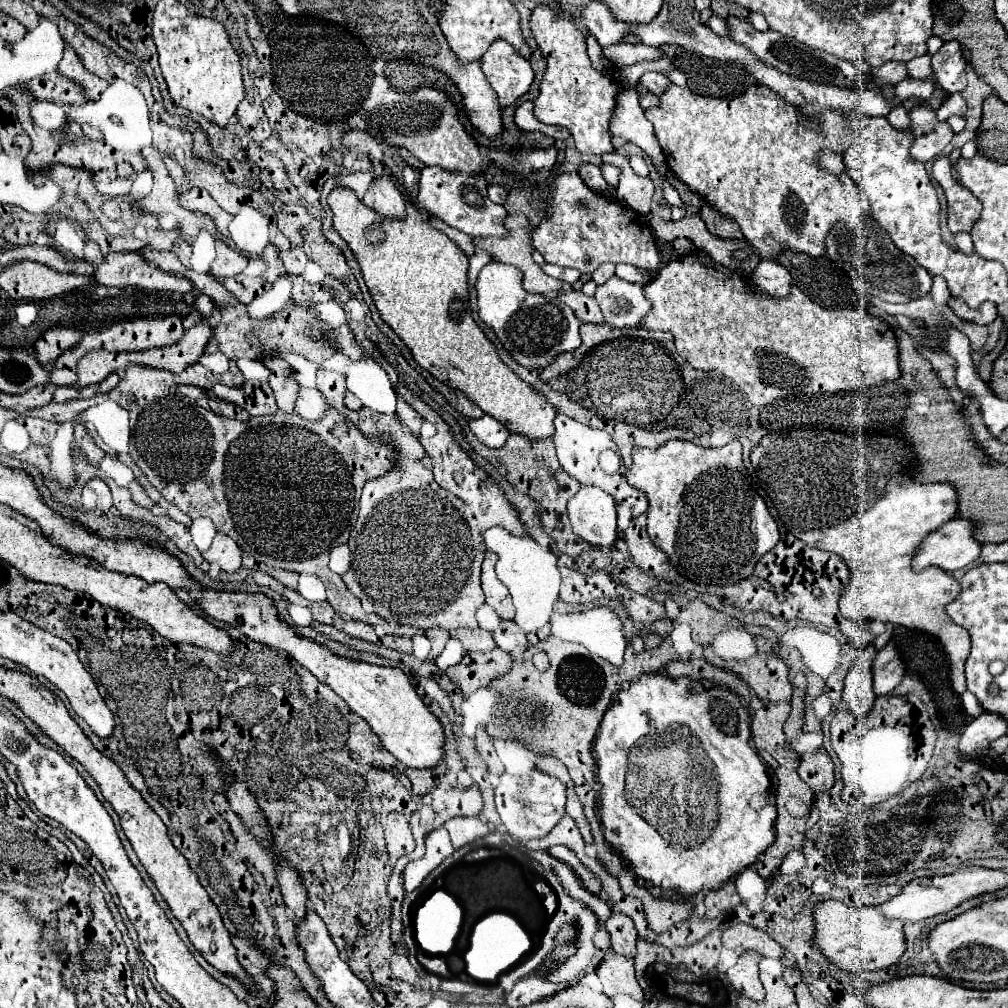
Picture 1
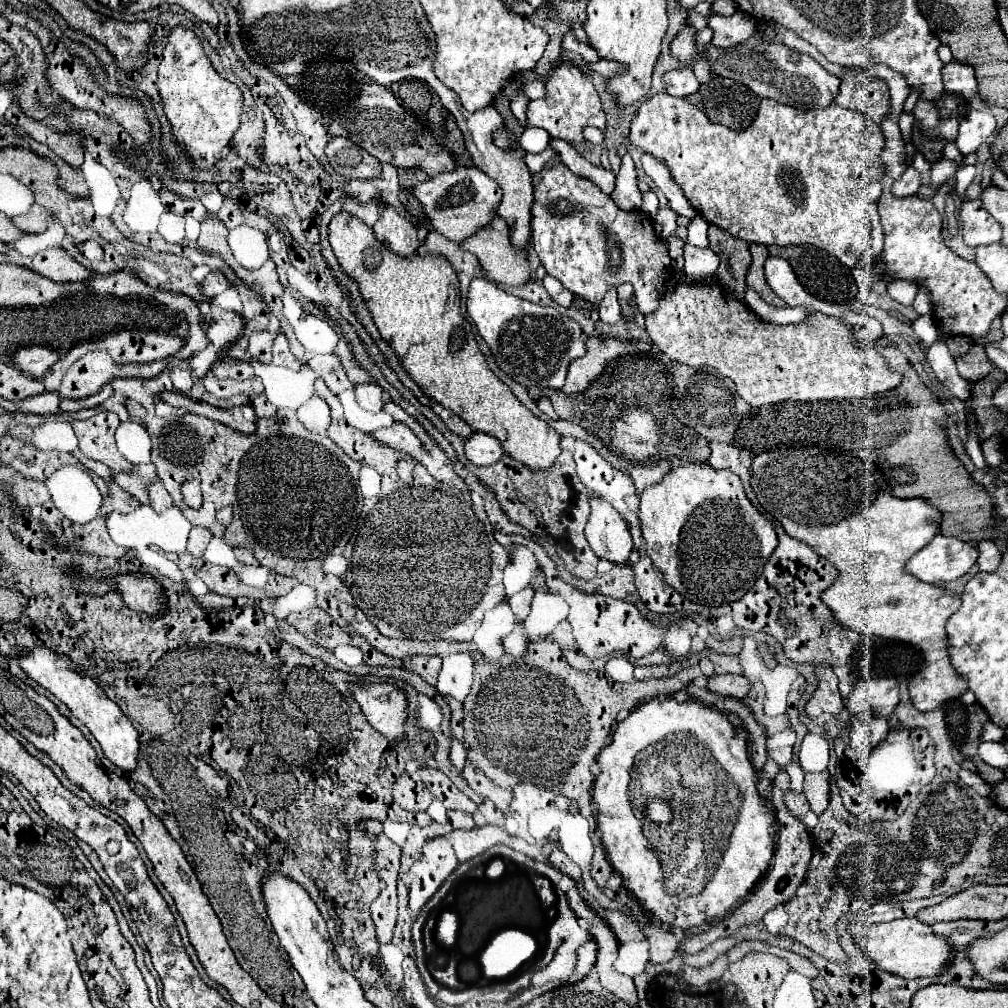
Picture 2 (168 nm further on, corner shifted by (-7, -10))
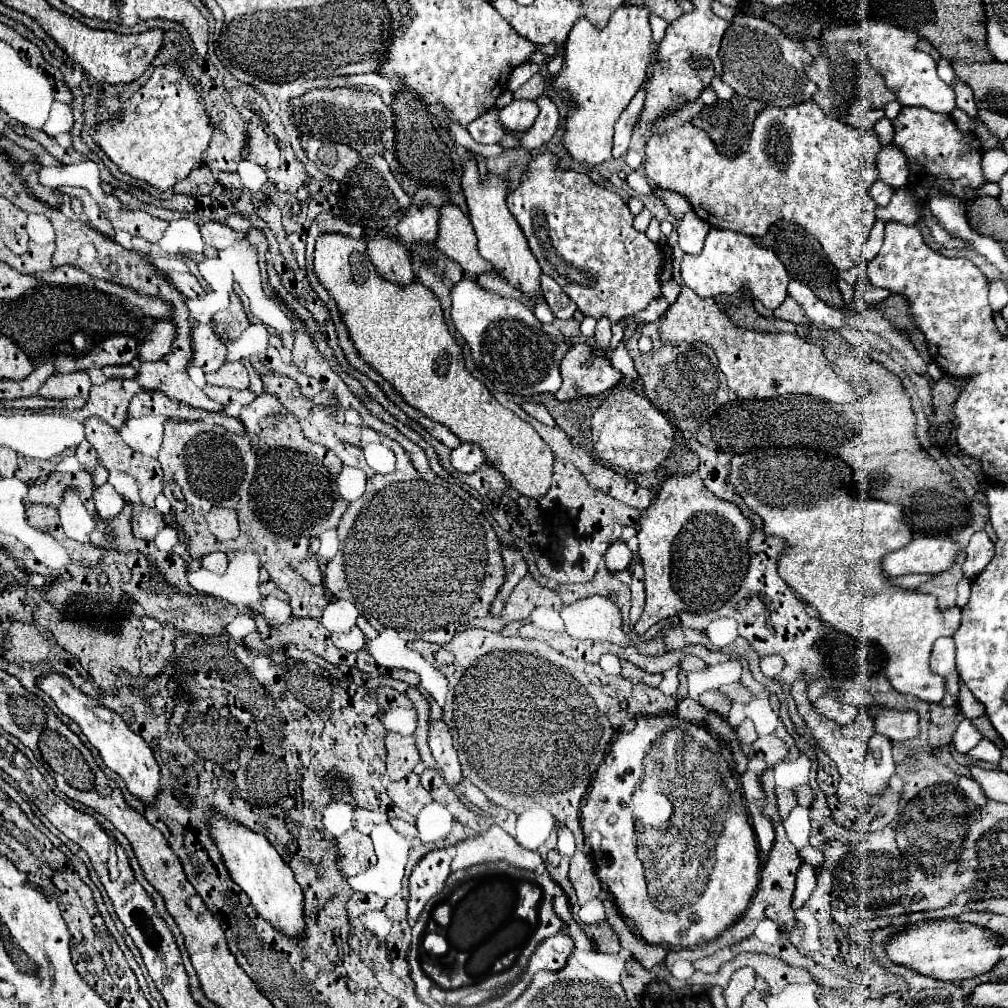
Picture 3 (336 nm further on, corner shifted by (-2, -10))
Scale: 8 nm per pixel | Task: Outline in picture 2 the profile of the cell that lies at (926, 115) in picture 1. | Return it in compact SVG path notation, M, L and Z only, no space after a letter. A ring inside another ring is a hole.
M907 167L905 173L891 185L891 193L897 195L897 197L909 197L909 195L915 195L917 189L919 189L919 179L921 175L913 169L913 167Z

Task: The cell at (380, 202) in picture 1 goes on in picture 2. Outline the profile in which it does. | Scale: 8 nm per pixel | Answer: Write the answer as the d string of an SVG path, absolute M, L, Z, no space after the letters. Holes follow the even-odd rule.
M385 205L373 231L375 231L375 237L395 255L413 257L415 251L419 249L415 219L397 215L397 211L391 205Z

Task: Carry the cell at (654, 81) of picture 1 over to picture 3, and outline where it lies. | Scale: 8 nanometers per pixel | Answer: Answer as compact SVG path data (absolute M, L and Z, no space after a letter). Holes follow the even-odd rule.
M622 3L622 7L610 15L606 27L594 27L594 23L586 23L586 19L574 23L566 41L564 67L554 85L562 91L566 101L572 99L576 103L564 123L566 131L562 135L562 145L576 161L598 165L612 157L614 123L646 81L652 51L648 7Z

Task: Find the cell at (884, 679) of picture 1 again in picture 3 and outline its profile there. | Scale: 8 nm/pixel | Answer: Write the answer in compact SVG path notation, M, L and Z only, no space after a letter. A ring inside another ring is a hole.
M828 691L824 693L820 699L814 701L814 707L826 715L828 719L840 723L840 725L848 725L848 723L854 723L854 719L858 717L860 713L860 707L852 705L852 703L844 703L840 701L838 697L838 691Z

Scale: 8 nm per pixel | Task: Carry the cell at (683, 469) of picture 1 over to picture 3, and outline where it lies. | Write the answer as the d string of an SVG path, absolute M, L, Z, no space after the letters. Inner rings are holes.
M674 475L668 477L654 497L650 507L640 513L640 559L644 567L644 587L646 587L646 607L636 623L636 633L646 633L654 623L672 617L680 611L690 613L708 613L720 609L726 599L734 597L742 579L746 577L750 563L748 541L754 531L754 523L738 509L734 503L724 503L716 495L710 495L706 487L702 487L702 479L698 475Z

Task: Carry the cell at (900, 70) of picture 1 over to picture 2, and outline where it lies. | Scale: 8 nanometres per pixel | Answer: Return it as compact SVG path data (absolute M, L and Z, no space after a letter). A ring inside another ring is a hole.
M852 68L847 69L841 80L835 105L861 111L865 119L871 119L873 123L881 123L891 113L889 87L883 79L871 77L871 73L860 68Z

